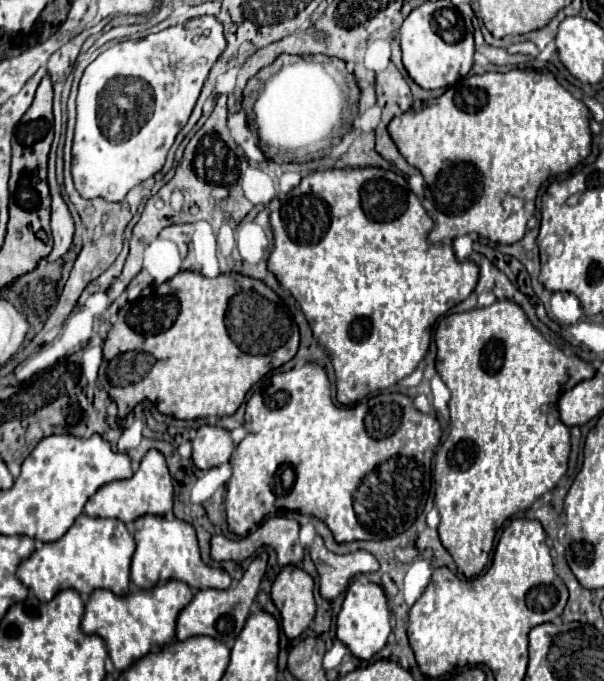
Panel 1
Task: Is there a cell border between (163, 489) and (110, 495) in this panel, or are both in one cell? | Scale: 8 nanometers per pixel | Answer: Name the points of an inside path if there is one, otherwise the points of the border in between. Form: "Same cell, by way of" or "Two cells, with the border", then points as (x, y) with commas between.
Same cell, by way of (162, 491), (147, 487), (138, 492), (118, 491)

